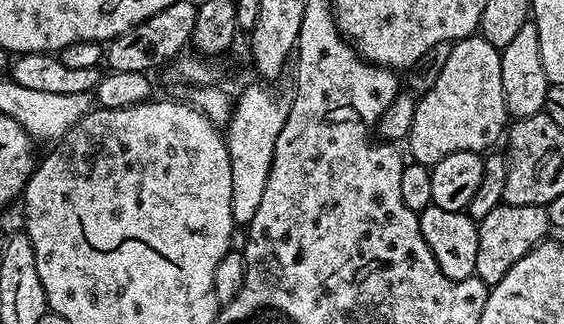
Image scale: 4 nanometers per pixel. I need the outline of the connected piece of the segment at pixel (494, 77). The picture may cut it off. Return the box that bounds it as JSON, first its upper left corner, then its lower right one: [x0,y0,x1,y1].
[406,33,510,169]

